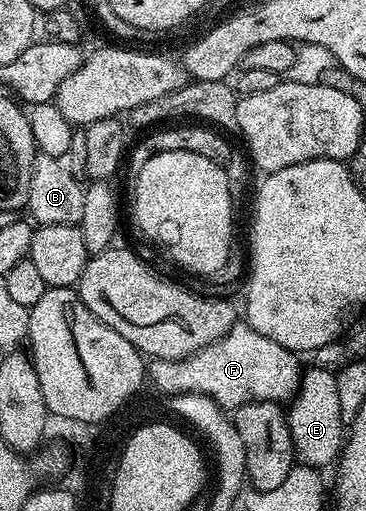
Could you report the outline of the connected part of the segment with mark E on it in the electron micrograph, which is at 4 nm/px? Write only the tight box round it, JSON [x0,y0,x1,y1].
[286,368,344,468]

